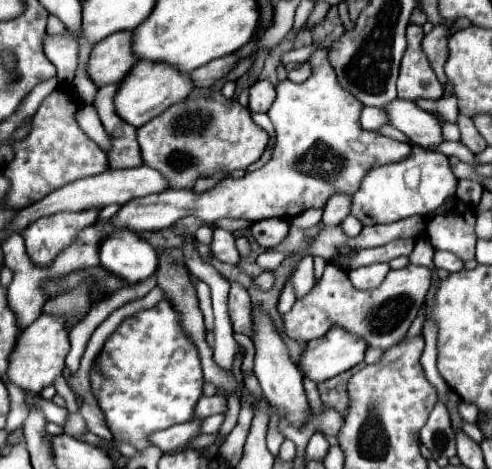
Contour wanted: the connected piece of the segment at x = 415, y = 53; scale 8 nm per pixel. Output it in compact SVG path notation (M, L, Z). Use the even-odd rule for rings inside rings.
M421 25L407 27L407 51L401 61L401 73L397 81L397 97L399 99L439 99L443 95L441 83L437 81L435 71L427 55L421 49L423 29Z

